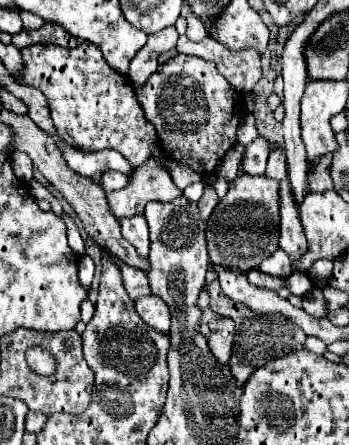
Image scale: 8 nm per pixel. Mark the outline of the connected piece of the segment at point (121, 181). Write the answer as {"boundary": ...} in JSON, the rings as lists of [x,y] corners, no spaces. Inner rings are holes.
{"boundary":[[[105,172],[101,176],[101,186],[105,188],[105,192],[111,192],[111,190],[121,190],[129,184],[131,176],[125,176],[121,172]]]}

